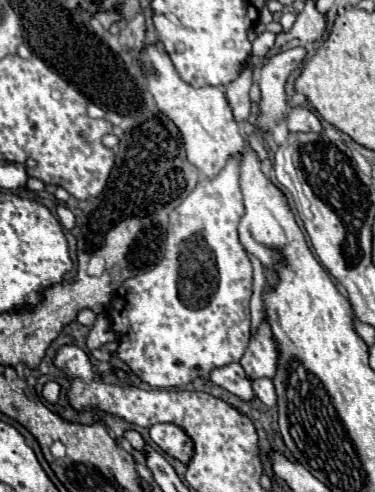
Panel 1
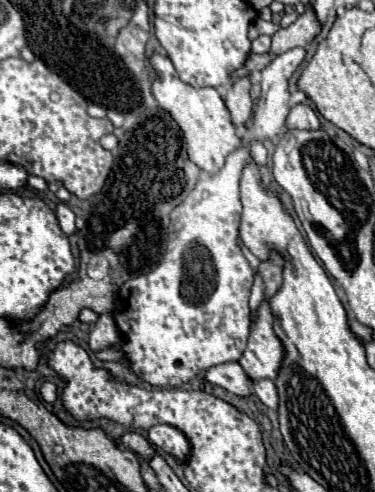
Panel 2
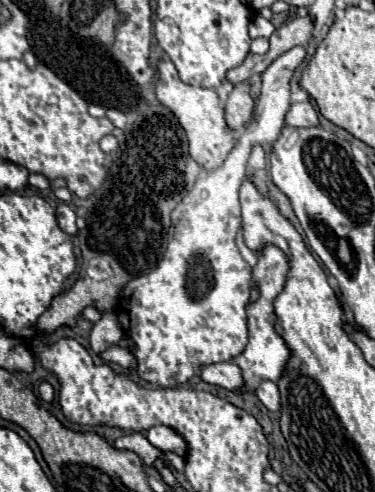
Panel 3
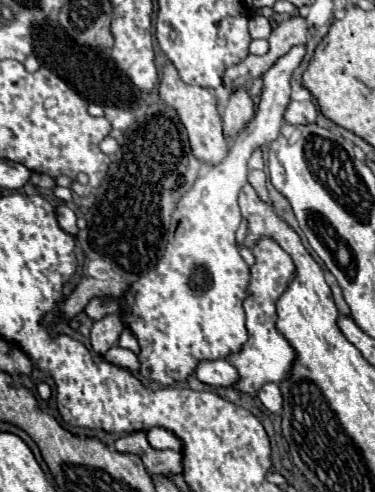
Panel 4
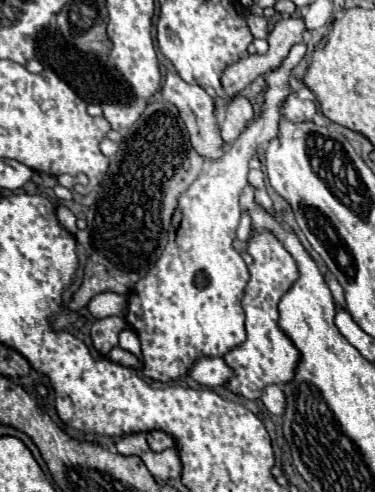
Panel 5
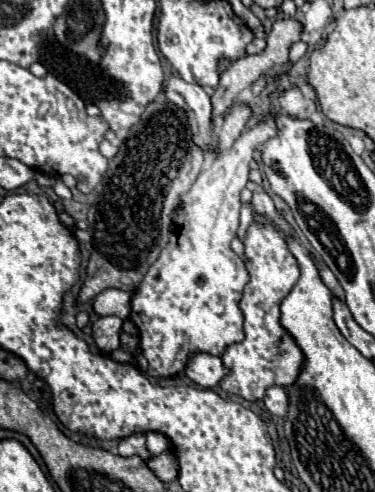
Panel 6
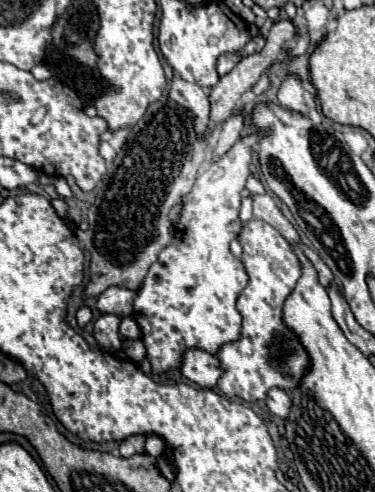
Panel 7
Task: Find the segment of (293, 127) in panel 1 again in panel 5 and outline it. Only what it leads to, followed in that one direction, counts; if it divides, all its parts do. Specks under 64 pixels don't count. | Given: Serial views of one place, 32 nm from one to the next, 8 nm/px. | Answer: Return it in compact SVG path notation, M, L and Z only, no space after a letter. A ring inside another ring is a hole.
M290 94L288 100L282 106L282 116L286 120L292 120L294 124L296 122L312 122L314 114L316 114L314 102L310 102L310 100L298 100L294 94Z

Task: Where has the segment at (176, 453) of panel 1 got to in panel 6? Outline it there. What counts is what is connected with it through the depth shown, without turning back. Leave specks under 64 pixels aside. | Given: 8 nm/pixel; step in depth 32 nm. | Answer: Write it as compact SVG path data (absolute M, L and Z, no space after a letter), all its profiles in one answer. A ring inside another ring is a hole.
M148 432L148 434L146 434L146 446L148 446L148 450L150 450L152 454L162 454L162 452L168 450L172 444L170 444L170 440L168 440L164 434L160 434L160 432Z

